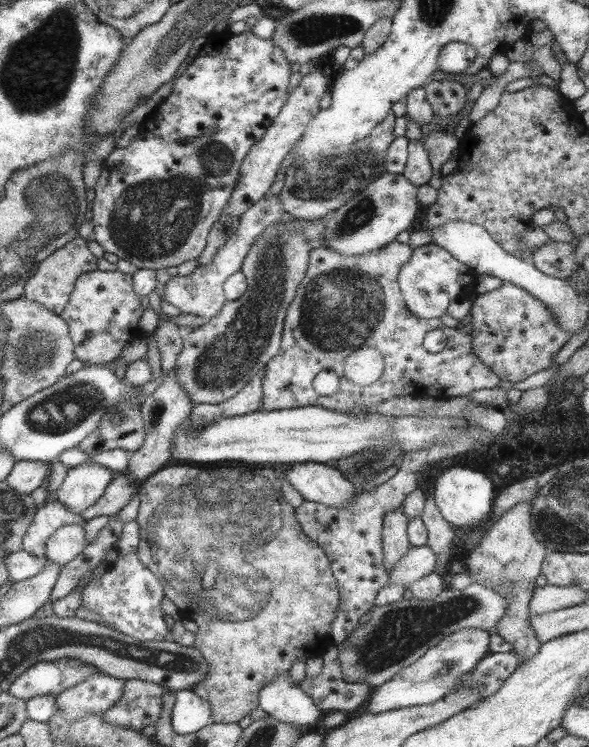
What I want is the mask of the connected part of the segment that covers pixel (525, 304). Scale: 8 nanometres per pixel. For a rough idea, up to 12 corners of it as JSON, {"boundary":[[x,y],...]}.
{"boundary":[[518,285],[472,301],[476,357],[510,383],[571,338]]}

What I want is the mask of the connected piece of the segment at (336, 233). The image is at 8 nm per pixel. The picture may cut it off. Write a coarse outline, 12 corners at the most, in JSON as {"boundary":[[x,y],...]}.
{"boundary":[[380,175],[325,221],[315,246],[359,255],[396,241],[420,202]]}

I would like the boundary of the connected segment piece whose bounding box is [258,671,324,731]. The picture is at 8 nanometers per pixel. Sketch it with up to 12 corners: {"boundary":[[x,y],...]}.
{"boundary":[[289,671],[259,692],[259,706],[276,720],[316,729],[324,712]]}

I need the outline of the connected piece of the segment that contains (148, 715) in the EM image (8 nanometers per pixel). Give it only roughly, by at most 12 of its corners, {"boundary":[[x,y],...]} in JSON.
{"boundary":[[147,680],[124,681],[123,694],[105,712],[112,726],[155,725],[162,694]]}

